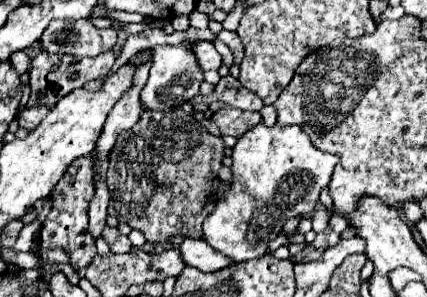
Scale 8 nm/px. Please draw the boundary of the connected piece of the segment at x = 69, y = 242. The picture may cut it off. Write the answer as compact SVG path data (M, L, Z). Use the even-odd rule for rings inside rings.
M88 155L76 159L68 171L66 177L60 179L60 183L52 191L54 205L48 213L42 229L40 229L40 249L64 249L70 257L70 265L74 271L84 269L92 255L96 255L94 239L88 231L88 199L92 199L92 159Z

